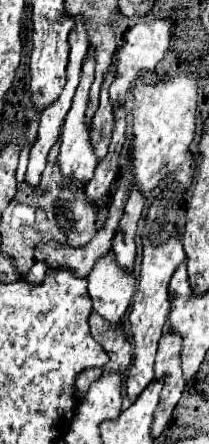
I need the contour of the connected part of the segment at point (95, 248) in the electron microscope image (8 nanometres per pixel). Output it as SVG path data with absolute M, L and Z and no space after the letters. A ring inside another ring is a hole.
M131 167L121 175L119 179L119 187L117 191L113 193L113 201L109 205L109 217L107 217L107 223L103 229L97 231L97 235L85 245L85 247L67 247L67 245L57 245L57 243L41 243L37 249L35 249L35 259L37 261L43 261L47 263L47 269L73 269L73 273L77 273L77 277L87 277L95 265L95 261L99 257L103 257L105 253L111 251L111 241L113 241L113 235L115 235L115 229L119 225L119 219L123 215L123 205L127 201L127 193L129 193L129 185L133 183L133 175L131 175Z

